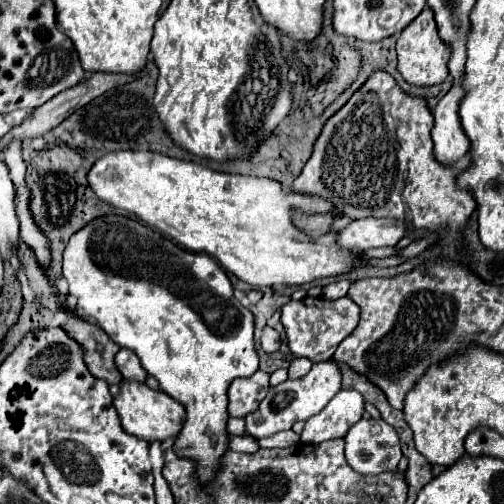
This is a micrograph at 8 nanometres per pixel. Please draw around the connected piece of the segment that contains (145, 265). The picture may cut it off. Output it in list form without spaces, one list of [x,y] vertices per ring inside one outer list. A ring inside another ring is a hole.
[[[110,214],[110,216],[102,216],[98,220],[92,220],[86,228],[78,230],[70,238],[70,242],[68,242],[66,250],[64,250],[64,278],[70,284],[70,296],[76,298],[76,306],[92,322],[96,322],[108,334],[110,340],[114,340],[122,348],[130,348],[140,358],[140,362],[146,368],[146,372],[160,382],[160,388],[166,394],[170,394],[174,400],[178,400],[180,404],[184,404],[184,408],[186,408],[186,426],[176,436],[174,448],[190,448],[190,456],[186,456],[186,458],[196,460],[200,482],[206,484],[208,480],[212,480],[212,476],[218,470],[218,464],[220,464],[220,454],[226,452],[226,440],[228,440],[228,432],[226,432],[226,420],[228,420],[226,404],[228,404],[228,398],[226,398],[226,392],[228,392],[228,386],[230,386],[230,382],[234,378],[252,376],[258,370],[258,354],[254,350],[254,336],[252,336],[252,332],[254,332],[254,318],[252,318],[250,310],[246,310],[234,298],[234,290],[232,290],[232,284],[230,284],[226,272],[210,256],[206,256],[206,254],[192,254],[188,250],[182,250],[180,246],[176,246],[174,242],[170,242],[168,238],[164,238],[160,232],[154,232],[152,228],[140,224],[138,220],[132,220],[128,216],[120,216],[120,214]]]

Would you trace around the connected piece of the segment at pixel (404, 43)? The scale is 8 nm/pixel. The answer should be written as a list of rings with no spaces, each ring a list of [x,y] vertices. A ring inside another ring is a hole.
[[[428,6],[402,30],[398,44],[396,44],[396,52],[398,52],[398,70],[406,82],[418,84],[418,86],[432,86],[432,84],[446,80],[450,46],[442,42],[442,38],[438,36],[434,12]]]

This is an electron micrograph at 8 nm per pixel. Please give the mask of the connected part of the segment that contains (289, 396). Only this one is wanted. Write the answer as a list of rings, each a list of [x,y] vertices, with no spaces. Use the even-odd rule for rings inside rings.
[[[334,360],[316,362],[306,376],[302,376],[298,380],[286,380],[286,382],[270,388],[270,392],[262,400],[260,408],[256,412],[244,416],[246,432],[256,438],[266,438],[266,436],[272,436],[280,430],[290,430],[294,422],[308,420],[310,416],[322,412],[326,408],[326,404],[334,398],[334,394],[340,392],[340,388],[342,388],[340,366]]]

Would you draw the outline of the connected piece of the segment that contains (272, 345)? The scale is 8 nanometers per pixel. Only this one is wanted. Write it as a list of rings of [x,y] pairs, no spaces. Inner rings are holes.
[[[270,326],[265,327],[264,336],[261,337],[260,342],[264,352],[276,352],[282,344],[279,333]]]

